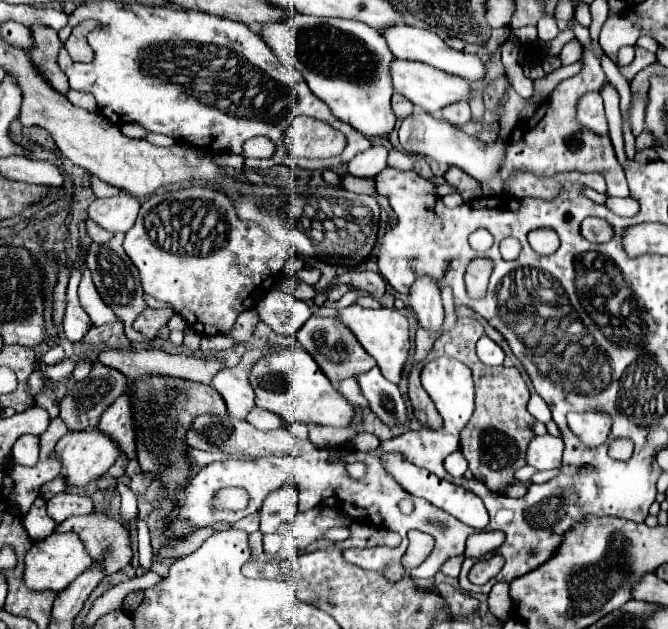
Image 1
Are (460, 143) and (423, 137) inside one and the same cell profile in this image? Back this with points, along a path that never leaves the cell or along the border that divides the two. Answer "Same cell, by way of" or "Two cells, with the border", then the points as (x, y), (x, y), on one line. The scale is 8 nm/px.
Same cell, by way of (441, 136)

